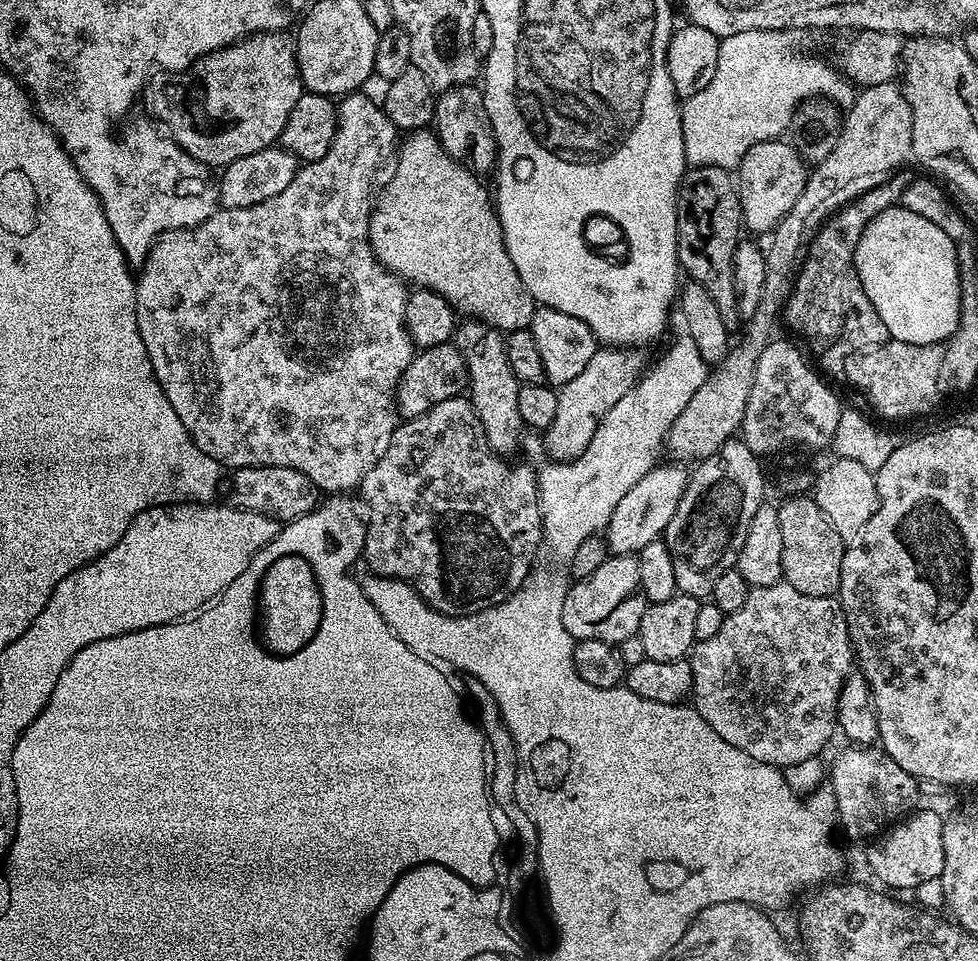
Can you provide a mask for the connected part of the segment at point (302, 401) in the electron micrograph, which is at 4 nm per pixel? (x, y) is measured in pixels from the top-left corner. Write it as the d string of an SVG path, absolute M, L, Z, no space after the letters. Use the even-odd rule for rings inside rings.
M360 90L349 92L347 96L339 101L336 113L336 133L334 134L334 142L330 146L330 150L326 150L326 154L322 154L322 158L300 166L295 178L286 187L286 190L282 190L280 194L276 194L272 198L267 198L266 201L258 202L257 205L246 206L242 209L217 210L210 218L206 218L206 222L202 222L193 228L177 228L174 232L164 233L149 248L148 257L144 259L144 263L135 277L136 321L138 322L140 337L148 351L148 357L152 363L154 374L158 378L158 382L170 402L170 406L174 406L174 414L178 414L178 418L182 418L182 426L186 426L186 430L191 434L193 442L198 446L198 450L210 454L210 458L214 458L221 466L228 470L253 468L254 466L286 466L287 468L293 468L304 474L306 478L312 480L316 488L321 493L324 492L324 494L348 494L351 493L351 488L352 491L359 489L360 483L364 481L368 471L379 462L381 454L388 449L388 443L398 423L395 397L396 387L406 370L406 366L410 366L414 355L412 339L409 338L408 331L404 329L404 315L406 314L409 289L406 287L405 281L401 280L399 276L393 276L387 268L382 268L376 263L376 258L372 254L372 246L368 243L368 219L371 218L374 207L374 188L372 192L372 183L375 182L376 171L383 166L384 160L391 161L394 153L397 151L398 130L394 126L394 122L390 122L390 118L384 113L383 107L377 101L375 104L370 97L363 96L364 94Z

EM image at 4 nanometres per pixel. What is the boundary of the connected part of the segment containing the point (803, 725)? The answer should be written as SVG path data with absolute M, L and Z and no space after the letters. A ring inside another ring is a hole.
M783 582L774 586L762 586L761 588L749 588L746 602L741 609L727 613L718 629L718 634L699 641L690 653L692 665L692 694L691 703L694 705L697 714L712 727L714 734L726 738L730 746L738 746L750 758L758 758L758 762L766 762L778 769L786 769L794 766L794 762L806 762L806 758L814 758L823 753L823 748L832 740L832 735L837 735L838 702L844 689L844 683L854 672L854 653L852 640L848 637L848 627L844 611L836 596L823 596L822 598L810 598L810 594L802 594L794 590L794 586Z

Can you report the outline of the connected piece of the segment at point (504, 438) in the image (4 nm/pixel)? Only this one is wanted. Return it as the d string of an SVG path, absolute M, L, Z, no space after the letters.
M465 319L454 333L456 349L468 367L467 395L472 409L482 422L486 440L496 453L502 457L511 457L511 452L519 446L519 436L526 432L522 422L522 413L518 410L518 390L521 381L516 379L508 361L508 346L499 328L491 328L481 320Z

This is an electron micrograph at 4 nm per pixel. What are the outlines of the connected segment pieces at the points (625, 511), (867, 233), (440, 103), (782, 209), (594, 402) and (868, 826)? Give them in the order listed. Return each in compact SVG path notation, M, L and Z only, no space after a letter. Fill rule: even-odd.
M667 463L657 464L650 469L615 507L614 514L611 515L604 531L608 549L613 555L638 554L643 546L659 539L667 531L670 519L681 502L690 475L681 463Z
M903 206L882 210L862 230L854 262L862 290L866 290L866 298L878 310L878 318L882 318L882 326L886 326L891 339L915 346L942 344L951 339L960 320L960 267L954 242L930 218L922 218L922 214Z
M461 84L458 88L443 89L436 97L434 131L444 153L467 164L477 174L491 173L496 167L496 139L490 118L486 114L484 94L479 87Z
M773 138L750 146L738 169L738 191L742 209L742 224L752 232L771 233L783 216L798 202L804 183L808 181L809 165L791 143Z
M616 346L597 347L594 358L590 358L590 366L578 374L578 378L570 378L570 382L559 385L558 414L554 422L543 433L544 448L556 462L577 460L590 446L598 426L604 420L604 415L611 410L614 402L636 387L637 380L645 371L643 351L628 346L621 350Z
M848 746L845 752L838 753L836 761L830 764L830 787L836 799L839 827L852 840L858 839L859 836L875 837L881 830L897 823L917 807L918 781L916 777L906 774L906 770L898 766L898 762L891 760L883 750L876 746Z

